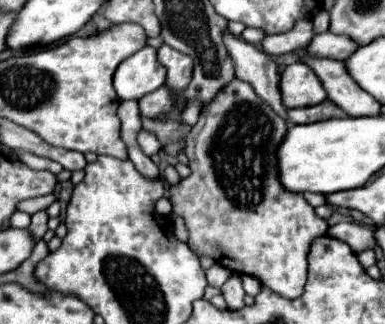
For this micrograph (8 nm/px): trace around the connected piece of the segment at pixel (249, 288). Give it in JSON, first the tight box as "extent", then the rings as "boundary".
{"extent":[242,275,261,297],"boundary":[[[242,275],[242,284],[245,293],[253,297],[255,297],[261,290],[261,283],[253,276]]]}

